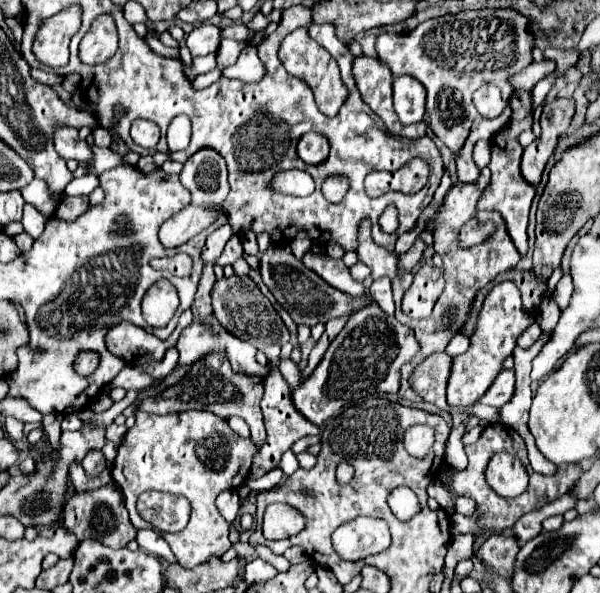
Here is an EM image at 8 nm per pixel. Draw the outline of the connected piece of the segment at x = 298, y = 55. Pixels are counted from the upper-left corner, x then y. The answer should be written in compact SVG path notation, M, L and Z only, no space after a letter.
M306 28L294 30L292 34L288 34L284 38L284 42L280 46L280 60L282 60L284 68L290 74L294 74L294 76L298 76L298 78L308 82L308 86L312 88L312 92L316 96L318 108L322 108L328 116L334 116L340 110L342 102L346 100L348 90L342 84L342 78L340 78L340 72L338 72L338 64L334 62L334 58L330 54L324 54L324 50L308 36Z

